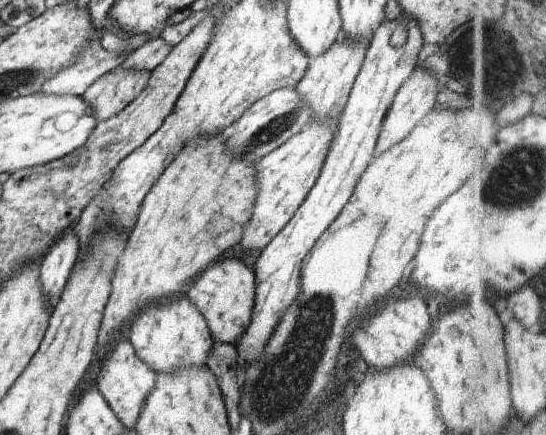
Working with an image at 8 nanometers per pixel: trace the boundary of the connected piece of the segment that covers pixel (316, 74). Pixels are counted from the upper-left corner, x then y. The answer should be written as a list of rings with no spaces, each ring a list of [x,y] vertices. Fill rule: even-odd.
[[[343,39],[332,43],[321,55],[310,59],[304,75],[299,80],[299,83],[297,83],[295,89],[299,92],[301,97],[310,104],[311,110],[313,110],[313,113],[311,113],[311,121],[314,122],[315,120],[324,120],[329,116],[335,117],[341,115],[341,111],[343,111],[348,102],[352,85],[362,66],[364,55],[368,48],[367,45],[369,45],[369,43],[361,44],[359,40]]]

